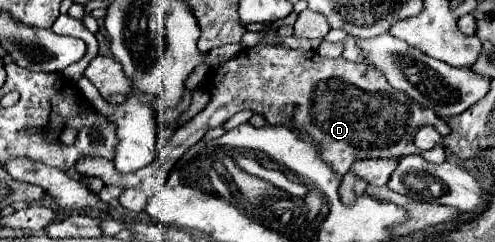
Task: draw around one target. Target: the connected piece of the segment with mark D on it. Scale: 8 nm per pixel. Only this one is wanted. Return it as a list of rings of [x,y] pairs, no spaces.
[[[255,46],[255,48],[247,48],[239,52],[235,58],[213,68],[211,80],[213,80],[211,102],[169,138],[169,142],[159,150],[157,158],[149,166],[123,174],[123,172],[117,172],[113,162],[107,158],[81,158],[75,164],[75,170],[83,176],[99,176],[107,186],[121,186],[123,192],[119,196],[119,204],[131,212],[141,212],[149,196],[167,180],[169,170],[185,154],[185,150],[197,144],[205,136],[207,130],[225,124],[235,112],[245,110],[245,108],[261,114],[271,126],[285,124],[291,130],[311,136],[309,140],[315,142],[321,158],[327,164],[331,164],[333,170],[339,172],[339,176],[347,174],[355,160],[365,160],[365,158],[401,158],[409,154],[419,154],[427,162],[433,162],[433,164],[441,164],[447,160],[445,148],[441,144],[437,144],[431,150],[419,150],[413,144],[417,130],[423,126],[435,126],[437,132],[443,136],[441,120],[435,116],[435,112],[431,112],[429,108],[423,108],[421,104],[411,100],[405,92],[391,88],[387,78],[373,66],[353,64],[353,62],[347,62],[345,58],[321,58],[315,50],[291,50],[287,46]]]

